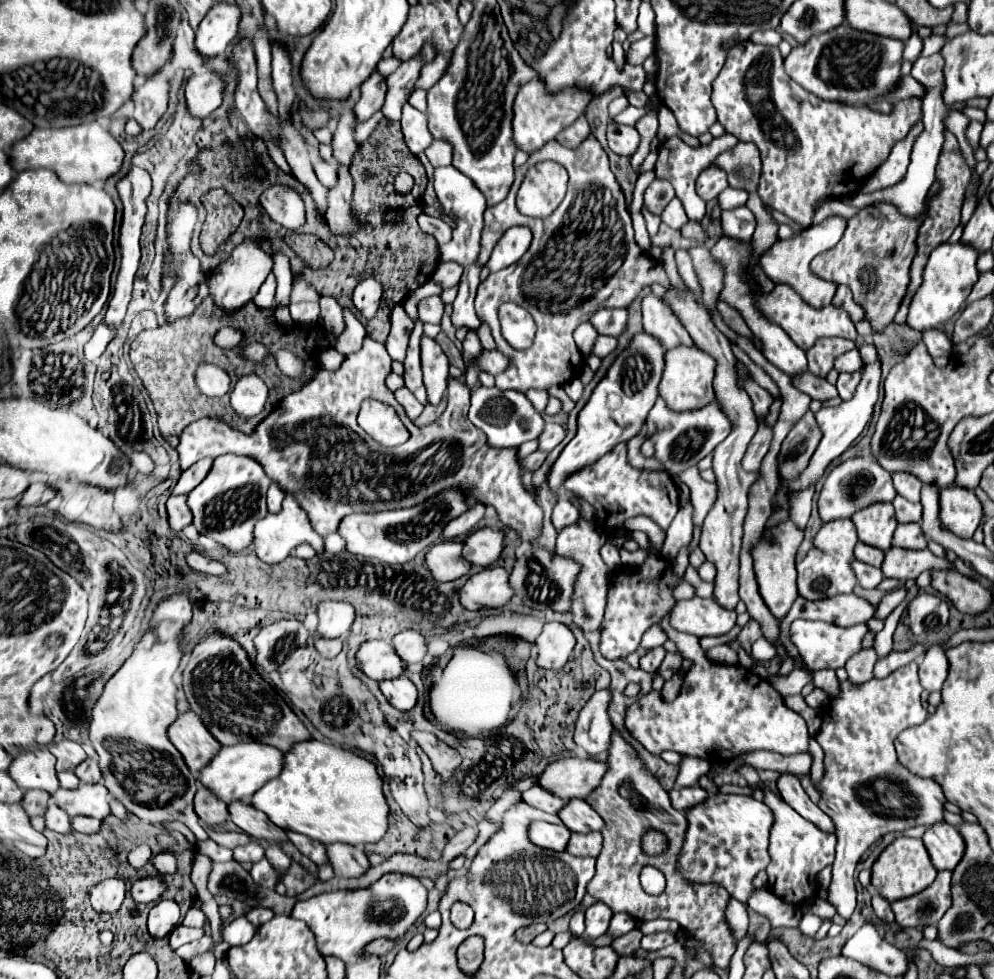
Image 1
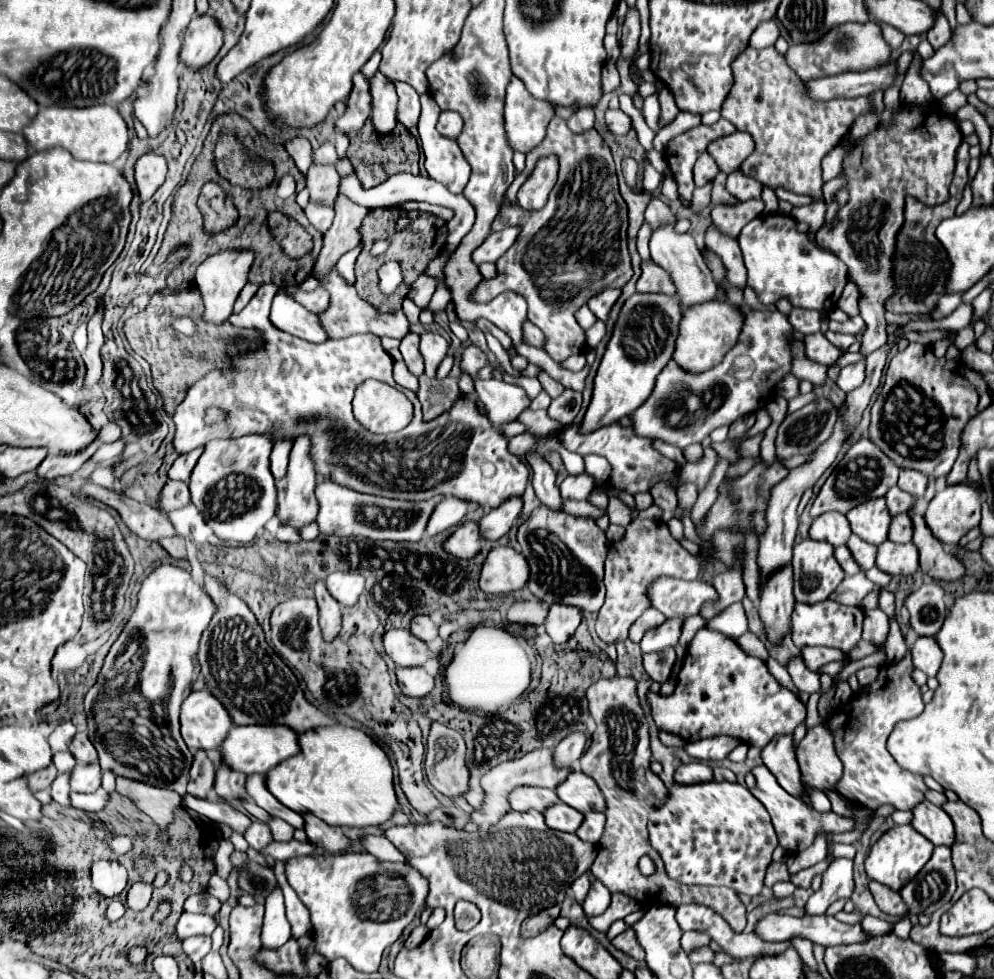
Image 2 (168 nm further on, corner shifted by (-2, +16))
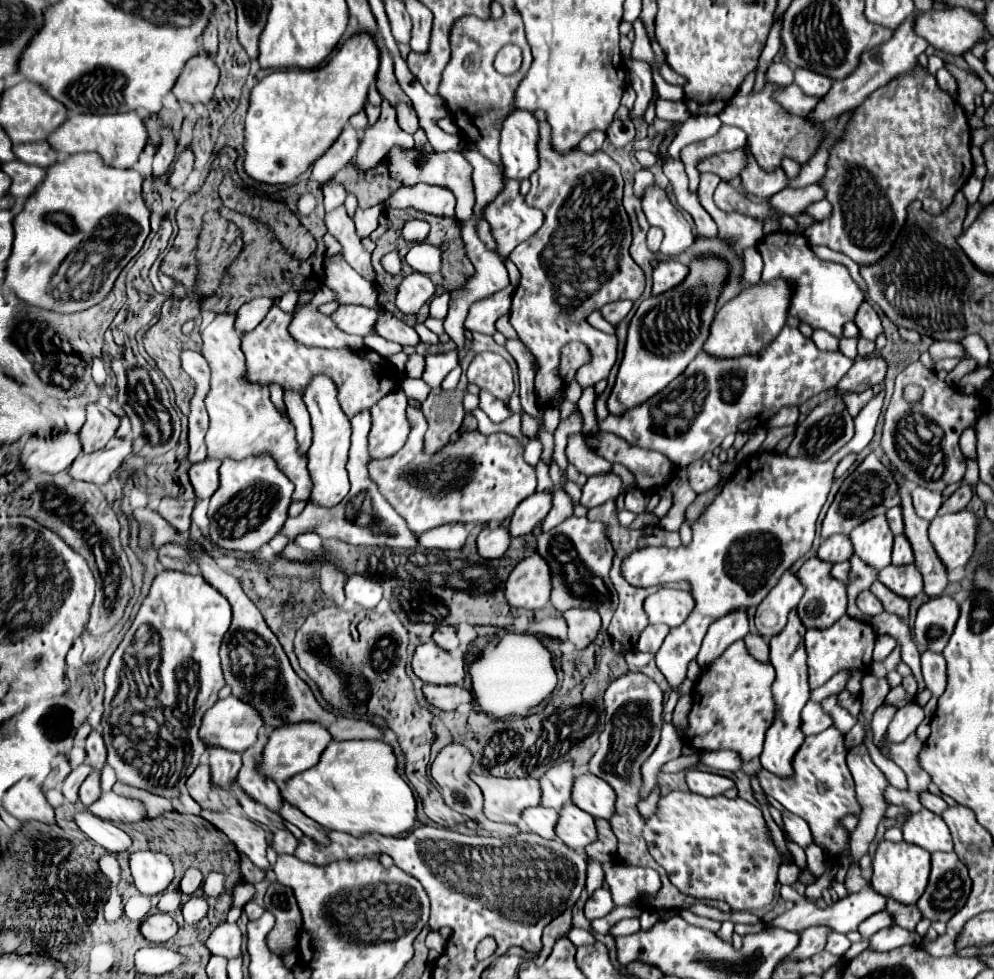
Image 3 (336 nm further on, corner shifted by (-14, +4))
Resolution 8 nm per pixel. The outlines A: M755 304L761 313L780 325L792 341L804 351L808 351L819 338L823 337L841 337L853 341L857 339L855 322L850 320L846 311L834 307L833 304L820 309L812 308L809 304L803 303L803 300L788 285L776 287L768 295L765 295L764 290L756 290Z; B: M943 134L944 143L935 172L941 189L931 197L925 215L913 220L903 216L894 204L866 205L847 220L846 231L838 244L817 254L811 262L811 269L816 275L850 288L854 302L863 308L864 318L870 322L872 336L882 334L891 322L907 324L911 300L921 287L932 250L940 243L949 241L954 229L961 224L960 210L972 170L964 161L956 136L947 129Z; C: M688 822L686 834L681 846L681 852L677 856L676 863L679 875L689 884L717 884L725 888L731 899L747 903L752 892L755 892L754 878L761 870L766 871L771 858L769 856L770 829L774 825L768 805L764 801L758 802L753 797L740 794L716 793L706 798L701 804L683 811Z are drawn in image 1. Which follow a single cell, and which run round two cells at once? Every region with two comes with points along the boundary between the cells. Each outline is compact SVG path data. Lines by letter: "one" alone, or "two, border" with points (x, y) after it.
A: one
B: two, border (926, 214), (916, 234), (916, 251), (908, 271), (909, 282), (893, 315), (893, 321)
C: one

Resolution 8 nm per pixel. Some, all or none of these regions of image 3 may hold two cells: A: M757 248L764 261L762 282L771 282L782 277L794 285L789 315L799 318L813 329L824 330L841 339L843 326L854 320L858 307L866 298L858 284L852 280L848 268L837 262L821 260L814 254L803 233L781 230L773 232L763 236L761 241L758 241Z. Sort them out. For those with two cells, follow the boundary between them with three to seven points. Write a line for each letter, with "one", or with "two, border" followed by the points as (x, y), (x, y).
A: one

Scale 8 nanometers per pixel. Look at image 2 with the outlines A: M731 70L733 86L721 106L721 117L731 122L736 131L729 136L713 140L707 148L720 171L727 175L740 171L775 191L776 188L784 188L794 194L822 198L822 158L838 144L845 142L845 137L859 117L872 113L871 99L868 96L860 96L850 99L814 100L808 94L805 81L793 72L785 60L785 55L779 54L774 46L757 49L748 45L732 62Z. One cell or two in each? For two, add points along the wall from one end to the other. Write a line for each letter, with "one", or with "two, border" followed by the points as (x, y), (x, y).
A: two, border (736, 131), (745, 131), (755, 144), (754, 149), (739, 166), (739, 170)

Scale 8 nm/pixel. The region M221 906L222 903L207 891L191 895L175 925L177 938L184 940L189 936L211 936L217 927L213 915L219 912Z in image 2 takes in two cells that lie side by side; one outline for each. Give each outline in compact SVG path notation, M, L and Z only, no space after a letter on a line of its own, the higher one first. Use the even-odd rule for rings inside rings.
M206 891L200 892L200 894L193 894L187 898L183 910L213 916L219 912L221 906L222 903Z
M184 911L175 925L177 938L184 940L189 936L211 936L217 927L217 921L209 914Z

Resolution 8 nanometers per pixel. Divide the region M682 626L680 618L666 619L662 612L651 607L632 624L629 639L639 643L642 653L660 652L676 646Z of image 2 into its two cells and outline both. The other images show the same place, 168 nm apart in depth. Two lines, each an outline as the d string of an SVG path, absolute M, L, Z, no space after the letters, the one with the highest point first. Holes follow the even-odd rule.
M654 607L648 608L648 610L645 610L645 612L640 615L640 618L632 624L629 630L629 639L632 640L632 642L640 643L645 632L664 624L666 620L662 612L656 611Z
M680 618L667 619L664 624L648 630L639 643L641 652L660 652L668 647L675 647L681 636L682 626L683 621Z

